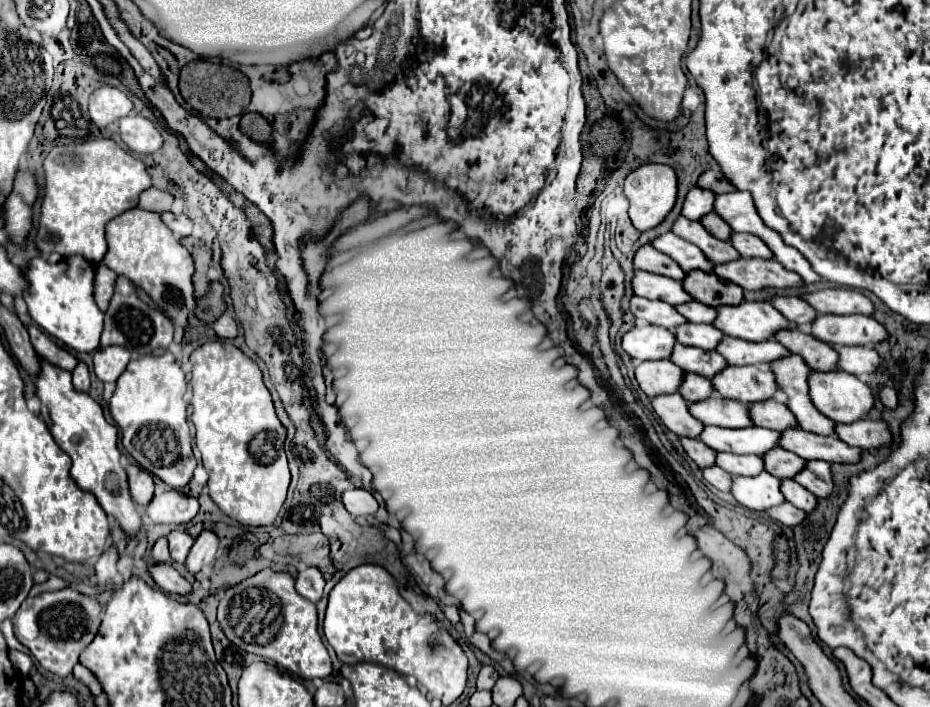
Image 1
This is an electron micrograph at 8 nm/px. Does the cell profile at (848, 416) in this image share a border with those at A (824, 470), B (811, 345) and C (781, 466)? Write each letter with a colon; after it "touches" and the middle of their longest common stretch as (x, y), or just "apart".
A: apart
B: touches (824, 371)
C: apart

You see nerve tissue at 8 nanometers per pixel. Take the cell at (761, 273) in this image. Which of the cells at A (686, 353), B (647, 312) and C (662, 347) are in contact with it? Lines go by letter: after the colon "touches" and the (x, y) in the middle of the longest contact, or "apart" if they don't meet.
A: apart
B: apart
C: apart

